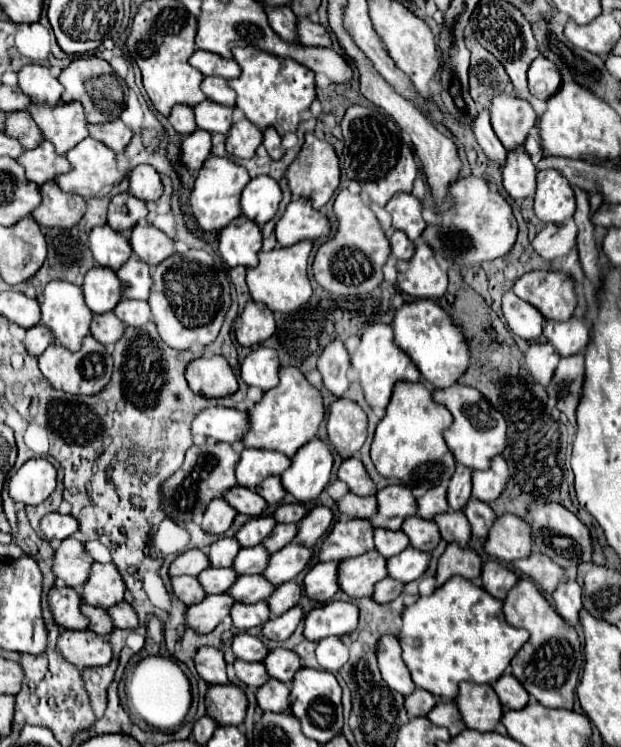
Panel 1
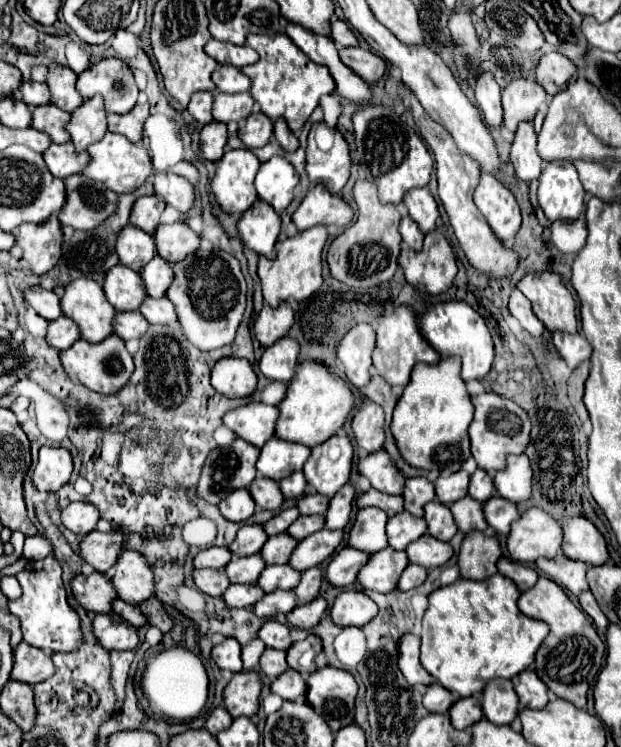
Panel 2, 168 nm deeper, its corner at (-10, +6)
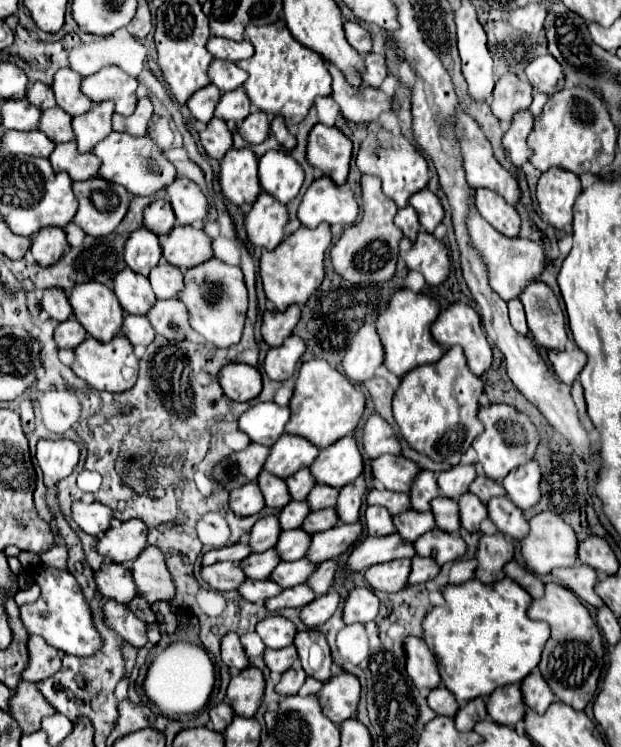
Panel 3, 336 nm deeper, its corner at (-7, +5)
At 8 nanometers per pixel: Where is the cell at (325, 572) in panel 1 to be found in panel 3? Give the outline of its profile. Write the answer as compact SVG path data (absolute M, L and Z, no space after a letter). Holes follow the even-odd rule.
M389 534L389 536L367 536L359 544L353 546L351 554L347 556L345 568L347 572L361 572L367 570L373 564L389 562L395 558L413 558L415 550L411 542L405 542L399 534Z

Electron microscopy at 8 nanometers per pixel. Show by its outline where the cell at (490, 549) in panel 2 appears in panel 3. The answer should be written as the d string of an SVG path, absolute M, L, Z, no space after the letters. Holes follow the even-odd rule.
M499 532L495 534L483 534L479 538L479 546L475 552L477 568L475 568L475 578L491 584L501 580L503 574L503 564L513 558L513 544L501 536Z

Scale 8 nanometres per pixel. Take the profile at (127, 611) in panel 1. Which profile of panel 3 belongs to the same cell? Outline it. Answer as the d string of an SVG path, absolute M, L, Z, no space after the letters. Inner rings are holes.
M157 602L157 604L153 604L151 608L153 608L153 612L157 614L157 624L159 624L161 630L165 630L165 632L169 632L169 634L177 630L177 618L175 618L175 614L171 612L171 608L169 608L167 602Z

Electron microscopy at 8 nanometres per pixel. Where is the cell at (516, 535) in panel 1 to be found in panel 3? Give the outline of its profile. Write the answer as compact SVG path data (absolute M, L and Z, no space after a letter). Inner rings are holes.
M541 512L529 520L529 534L519 540L521 544L521 556L525 560L525 566L539 576L549 574L553 568L559 566L573 566L577 564L577 536L569 524L565 524L557 514L553 512Z

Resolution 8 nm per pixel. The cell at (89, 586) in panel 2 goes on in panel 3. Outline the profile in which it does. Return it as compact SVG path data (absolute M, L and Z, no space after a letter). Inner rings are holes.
M103 564L95 572L95 584L103 598L115 600L119 604L127 604L135 598L135 584L131 578L131 572L123 568L121 564Z

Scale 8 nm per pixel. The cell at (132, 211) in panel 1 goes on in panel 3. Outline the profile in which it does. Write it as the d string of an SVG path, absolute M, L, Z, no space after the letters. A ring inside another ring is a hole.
M165 200L151 202L143 212L143 226L157 236L167 234L175 226L175 214L171 210L171 204Z

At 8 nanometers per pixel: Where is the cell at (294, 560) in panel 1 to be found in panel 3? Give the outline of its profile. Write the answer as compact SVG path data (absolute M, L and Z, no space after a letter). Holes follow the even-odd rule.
M337 524L331 530L319 532L311 536L311 544L309 550L305 554L307 560L311 560L313 564L321 564L325 560L333 560L337 556L341 556L349 546L355 544L355 540L361 534L361 524Z

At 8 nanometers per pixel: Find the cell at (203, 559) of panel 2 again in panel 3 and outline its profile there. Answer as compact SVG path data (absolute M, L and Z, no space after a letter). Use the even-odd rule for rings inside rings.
M231 544L231 546L223 546L223 548L217 548L217 550L209 550L203 554L203 566L209 566L209 564L215 564L215 562L241 562L243 558L247 558L251 554L249 546L247 544Z

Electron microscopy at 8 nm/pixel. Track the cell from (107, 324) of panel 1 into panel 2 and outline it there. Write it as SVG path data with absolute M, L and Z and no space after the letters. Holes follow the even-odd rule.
M130 311L130 313L116 313L116 325L114 333L120 335L124 341L130 339L140 339L148 331L150 323L142 317L140 311Z

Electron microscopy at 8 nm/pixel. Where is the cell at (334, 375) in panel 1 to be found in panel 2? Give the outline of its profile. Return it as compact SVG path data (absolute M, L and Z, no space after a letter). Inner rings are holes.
M358 323L348 331L338 347L338 359L344 365L344 373L354 387L364 387L370 381L372 351L376 333L368 323Z

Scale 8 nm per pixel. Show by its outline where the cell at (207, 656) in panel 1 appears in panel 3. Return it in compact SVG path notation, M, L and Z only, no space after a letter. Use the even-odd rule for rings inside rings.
M229 632L221 638L221 660L225 666L237 668L237 670L243 670L249 666L243 646L239 642L239 636L235 632Z

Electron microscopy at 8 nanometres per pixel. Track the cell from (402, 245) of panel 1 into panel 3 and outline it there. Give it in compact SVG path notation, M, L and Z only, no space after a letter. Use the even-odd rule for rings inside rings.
M405 206L397 212L395 216L395 224L397 228L403 232L405 238L409 238L411 242L415 240L417 232L419 232L419 220L417 220L417 212L411 206Z

